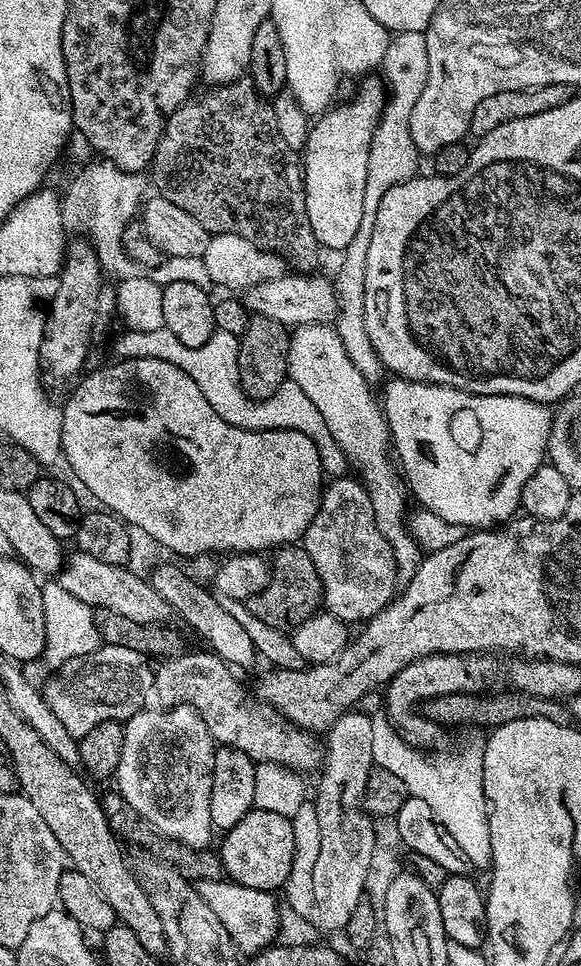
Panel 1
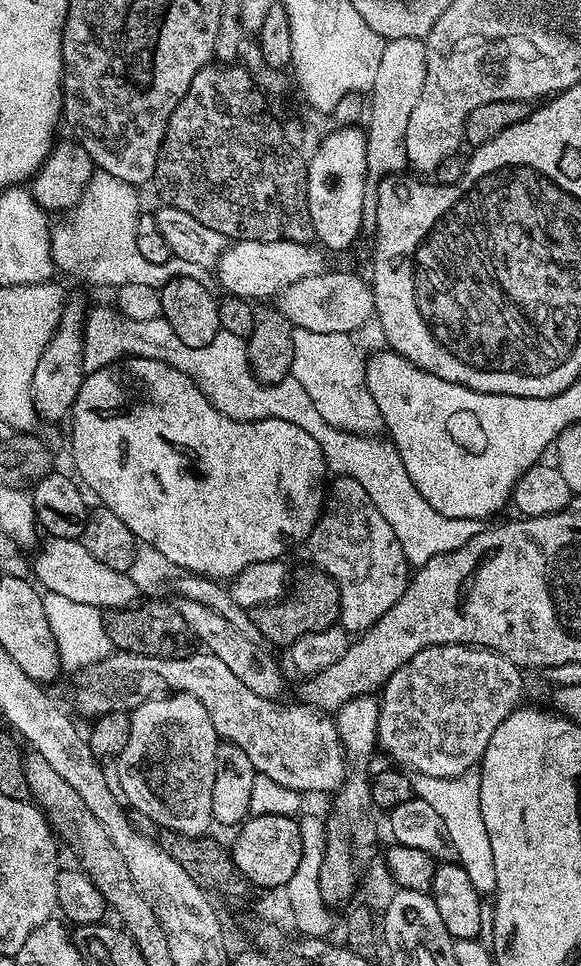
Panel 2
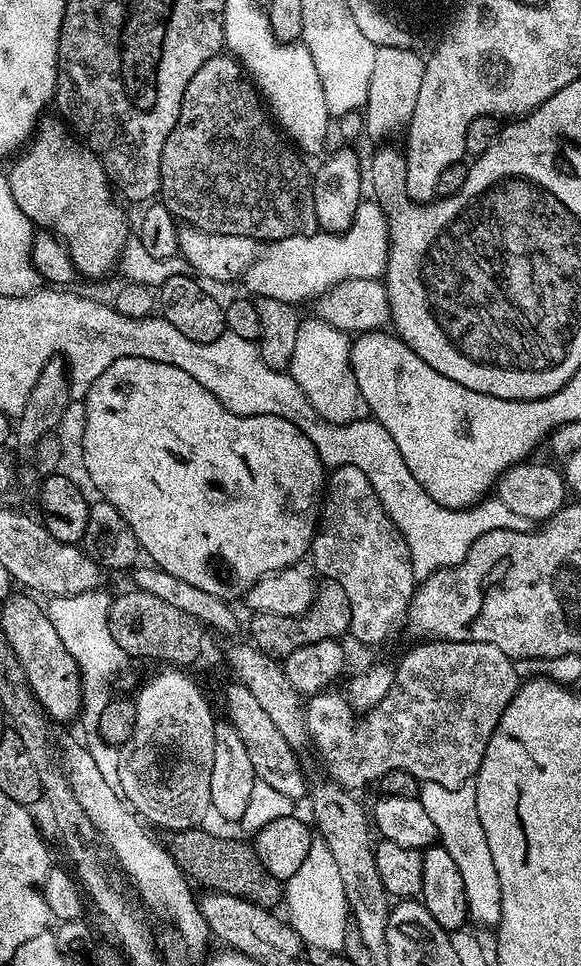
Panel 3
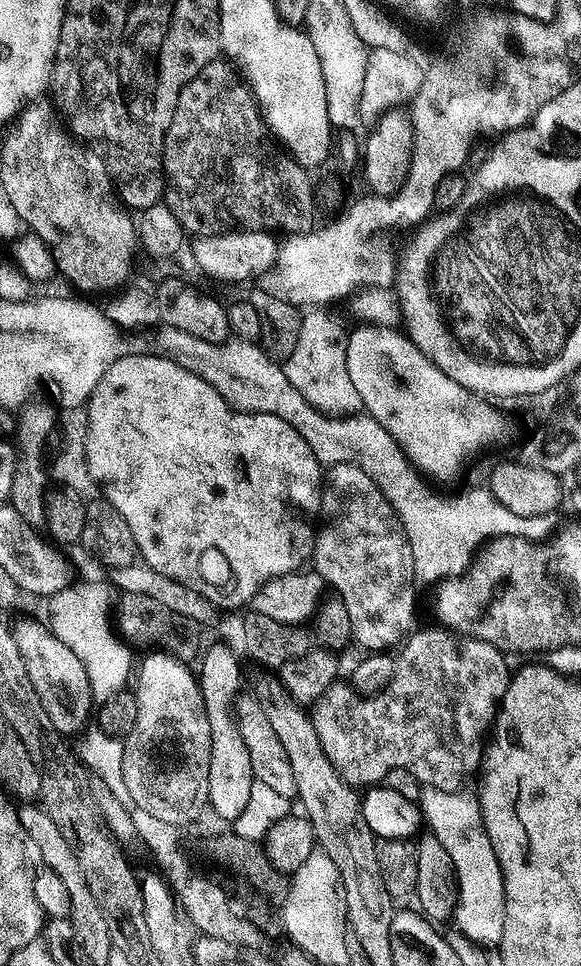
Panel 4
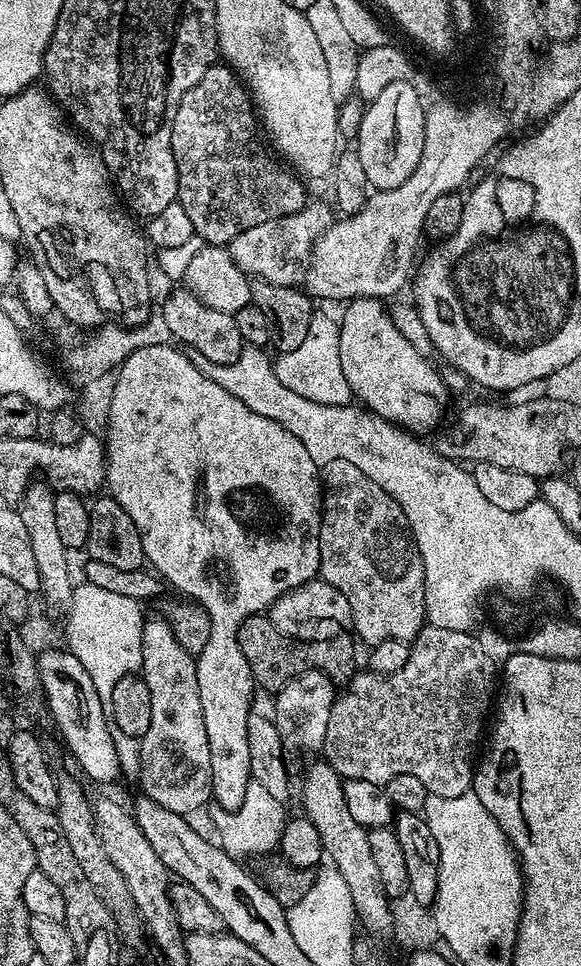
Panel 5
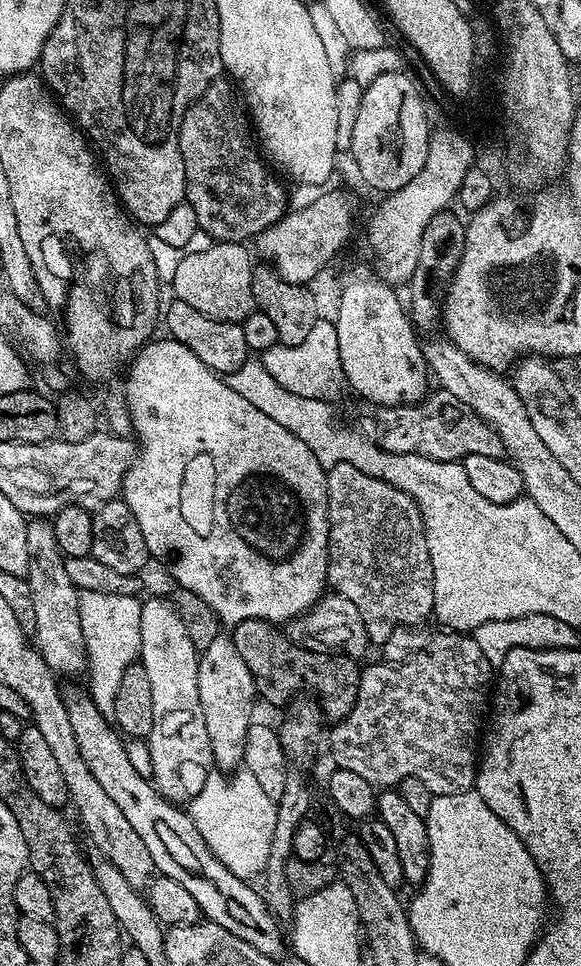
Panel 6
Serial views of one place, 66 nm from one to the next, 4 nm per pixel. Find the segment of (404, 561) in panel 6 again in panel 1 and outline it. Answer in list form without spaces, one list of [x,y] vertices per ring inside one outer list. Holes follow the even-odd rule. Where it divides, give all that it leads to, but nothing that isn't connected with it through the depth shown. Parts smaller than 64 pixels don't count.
[[[333,479],[332,485],[329,483],[323,489],[320,508],[304,531],[302,546],[324,583],[323,603],[345,622],[367,622],[397,595],[398,573],[390,542],[376,528],[368,491],[359,479],[348,479]],[[356,528],[369,528],[368,540],[359,536]]]

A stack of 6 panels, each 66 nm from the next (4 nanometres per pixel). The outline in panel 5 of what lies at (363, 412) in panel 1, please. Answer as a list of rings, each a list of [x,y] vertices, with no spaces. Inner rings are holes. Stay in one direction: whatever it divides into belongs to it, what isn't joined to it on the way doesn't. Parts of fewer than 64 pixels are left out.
[[[316,316],[312,320],[311,317],[298,347],[289,352],[279,353],[274,363],[282,386],[294,390],[294,394],[302,394],[302,398],[310,398],[310,402],[322,402],[322,406],[342,406],[353,403],[350,382],[346,382],[346,374],[342,370],[340,326],[335,319]]]

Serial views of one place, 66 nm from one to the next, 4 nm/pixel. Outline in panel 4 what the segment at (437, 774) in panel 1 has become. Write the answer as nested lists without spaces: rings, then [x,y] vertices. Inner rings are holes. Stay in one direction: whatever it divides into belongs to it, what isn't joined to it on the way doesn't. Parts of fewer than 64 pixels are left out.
[[[425,787],[420,793],[418,807],[422,813],[427,831],[433,832],[446,846],[450,862],[455,872],[454,880],[454,924],[455,931],[464,935],[477,946],[499,945],[503,936],[506,918],[506,898],[504,896],[504,874],[484,832],[480,813],[480,802],[475,791],[443,792],[437,788]]]

